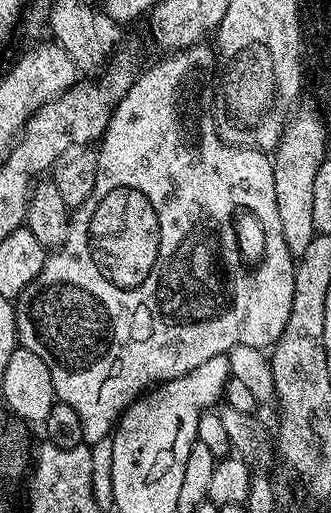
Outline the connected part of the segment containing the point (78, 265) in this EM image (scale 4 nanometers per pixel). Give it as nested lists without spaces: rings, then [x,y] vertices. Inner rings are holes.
[[[206,43],[179,49],[171,52],[163,61],[155,63],[134,78],[134,85],[120,99],[110,115],[106,132],[97,146],[98,174],[96,187],[92,195],[83,205],[73,210],[70,219],[70,234],[65,243],[58,246],[47,256],[40,275],[30,286],[16,298],[18,315],[18,341],[21,348],[36,351],[44,363],[48,363],[48,371],[52,371],[52,387],[54,396],[59,401],[68,403],[80,415],[85,444],[92,446],[100,439],[111,436],[116,422],[122,412],[135,399],[142,396],[151,387],[171,381],[180,375],[188,375],[200,363],[208,363],[208,359],[229,354],[238,345],[269,350],[278,340],[288,323],[288,315],[292,315],[292,295],[294,294],[294,266],[296,258],[288,251],[288,243],[284,243],[284,231],[280,223],[280,211],[276,211],[276,183],[274,182],[274,162],[263,150],[243,149],[240,145],[228,145],[216,132],[215,114],[210,114],[210,104],[216,101],[216,53]],[[239,211],[256,215],[262,224],[266,244],[262,246],[258,266],[249,273],[242,266],[243,253],[238,250],[238,239],[234,236],[234,220]]]

